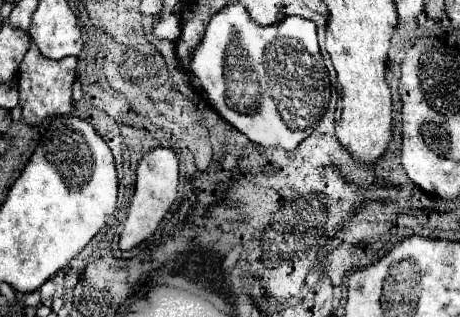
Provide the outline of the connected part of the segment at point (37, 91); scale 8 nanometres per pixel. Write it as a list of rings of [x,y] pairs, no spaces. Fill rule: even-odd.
[[[31,41],[29,53],[25,55],[21,67],[19,67],[19,105],[23,109],[23,119],[29,125],[41,125],[47,117],[63,117],[73,113],[73,99],[71,99],[71,83],[75,81],[77,73],[77,59],[67,57],[61,61],[47,59],[39,55],[37,47]]]

